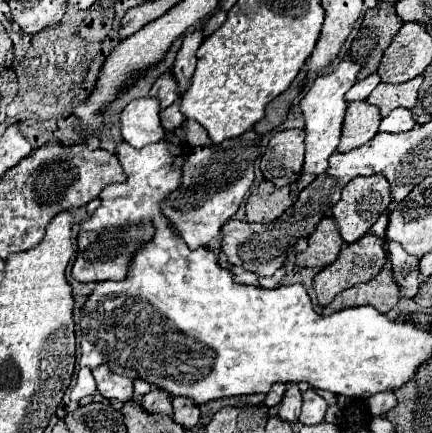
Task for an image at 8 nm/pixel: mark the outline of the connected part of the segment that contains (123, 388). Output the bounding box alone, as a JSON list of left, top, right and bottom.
[92,365,132,403]

